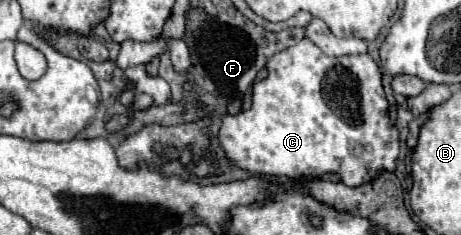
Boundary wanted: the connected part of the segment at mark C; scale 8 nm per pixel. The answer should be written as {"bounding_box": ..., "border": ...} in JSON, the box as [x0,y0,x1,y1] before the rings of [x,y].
{"bounding_box":[217,38,399,186],"border":[[[303,38],[299,44],[277,52],[275,56],[269,58],[267,62],[267,78],[261,82],[253,84],[253,104],[247,112],[239,112],[239,114],[227,114],[221,118],[221,128],[217,134],[217,140],[221,144],[221,148],[225,150],[225,156],[235,162],[237,168],[241,170],[249,170],[253,174],[267,174],[267,176],[287,176],[287,178],[299,178],[299,176],[323,176],[323,174],[337,174],[339,180],[347,186],[361,186],[369,180],[373,180],[375,176],[379,176],[381,172],[395,172],[395,162],[399,158],[399,130],[395,124],[389,122],[389,102],[385,98],[383,86],[381,86],[381,70],[379,64],[369,56],[341,56],[341,58],[331,58],[327,54],[323,54],[311,40]]]}

